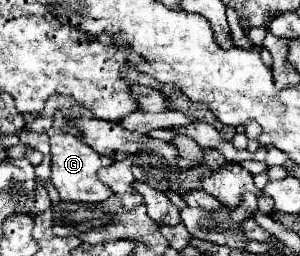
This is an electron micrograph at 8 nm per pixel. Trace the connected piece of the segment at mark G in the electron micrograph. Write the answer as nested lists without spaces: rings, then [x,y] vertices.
[[[54,112],[54,124],[48,130],[50,136],[50,152],[52,152],[52,160],[50,160],[50,180],[54,184],[54,188],[60,194],[60,200],[66,202],[86,202],[86,204],[94,204],[94,202],[104,202],[108,200],[110,188],[104,186],[102,182],[98,182],[96,172],[102,166],[110,166],[112,158],[108,156],[100,156],[98,152],[94,152],[90,146],[86,146],[82,142],[82,138],[78,138],[76,132],[62,132],[62,124],[64,124],[64,116],[60,112]]]

